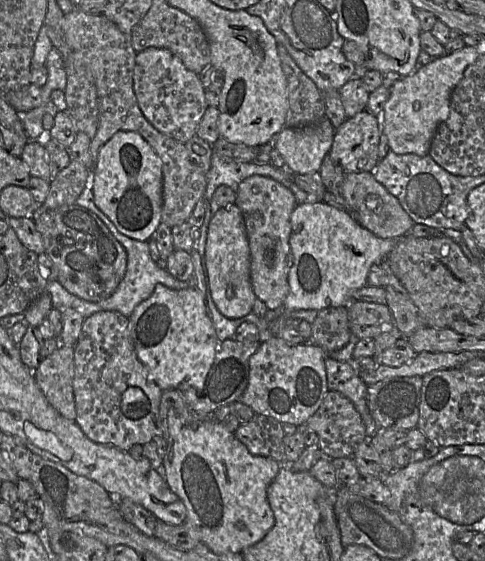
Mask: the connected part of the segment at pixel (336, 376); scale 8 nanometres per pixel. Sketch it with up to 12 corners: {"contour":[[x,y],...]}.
{"contour":[[326,355],[330,390],[354,404],[367,437],[379,427],[368,407],[369,386],[353,361]]}

